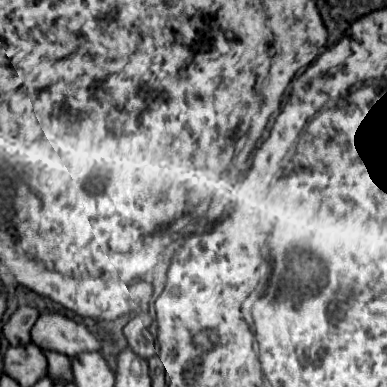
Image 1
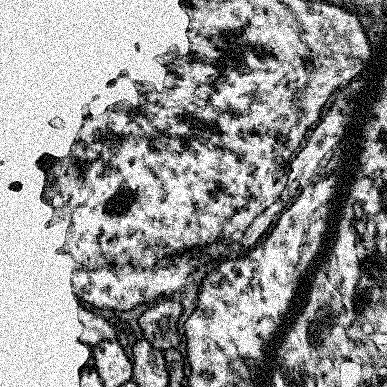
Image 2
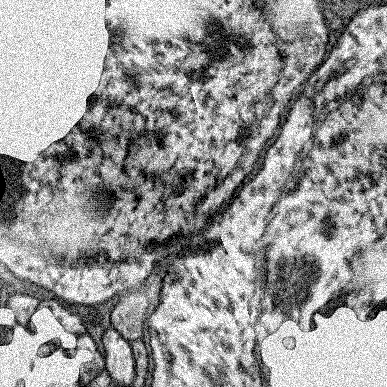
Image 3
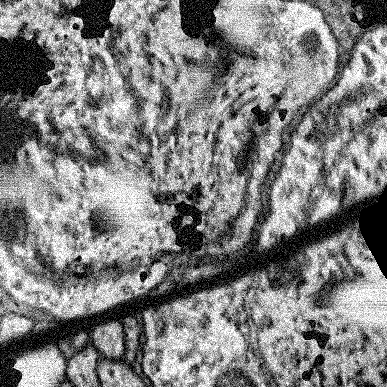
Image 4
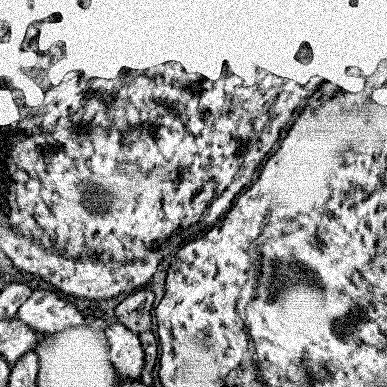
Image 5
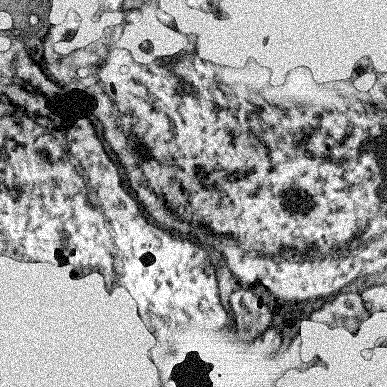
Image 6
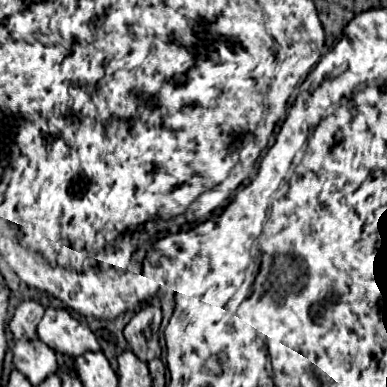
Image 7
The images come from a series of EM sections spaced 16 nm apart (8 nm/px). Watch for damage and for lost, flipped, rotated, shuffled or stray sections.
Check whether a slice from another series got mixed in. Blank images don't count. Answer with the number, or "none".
none

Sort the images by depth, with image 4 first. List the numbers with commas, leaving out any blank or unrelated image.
4, 6, 3, 5, 7, 2, 1

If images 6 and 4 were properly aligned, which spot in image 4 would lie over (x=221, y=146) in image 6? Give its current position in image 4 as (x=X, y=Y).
(x=176, y=169)

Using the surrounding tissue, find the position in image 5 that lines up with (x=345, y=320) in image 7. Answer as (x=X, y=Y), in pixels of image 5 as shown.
(x=373, y=339)

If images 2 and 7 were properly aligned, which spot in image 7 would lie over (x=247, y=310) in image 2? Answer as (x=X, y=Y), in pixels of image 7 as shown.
(x=190, y=286)

